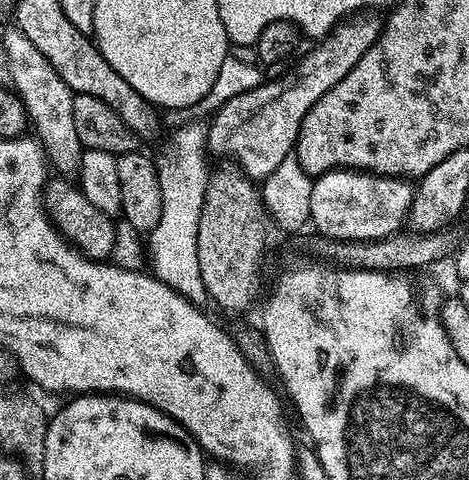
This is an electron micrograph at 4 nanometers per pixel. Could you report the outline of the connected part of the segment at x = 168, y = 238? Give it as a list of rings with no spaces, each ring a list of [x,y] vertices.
[[[182,125],[174,129],[162,141],[154,157],[154,166],[160,179],[162,210],[160,223],[148,234],[148,265],[153,276],[163,281],[172,291],[179,293],[194,305],[211,304],[204,279],[200,279],[200,259],[196,255],[196,235],[200,227],[200,211],[204,207],[208,172],[206,156],[208,129],[203,125]]]

